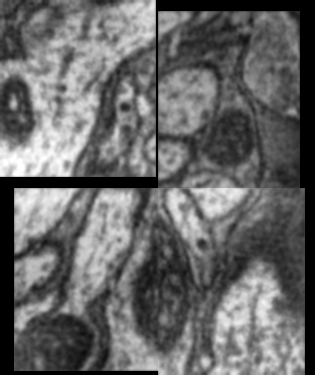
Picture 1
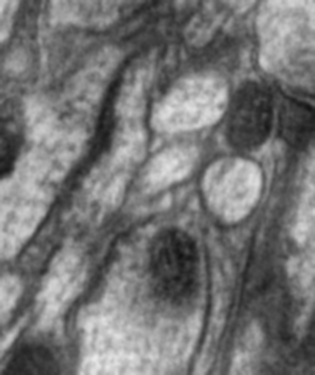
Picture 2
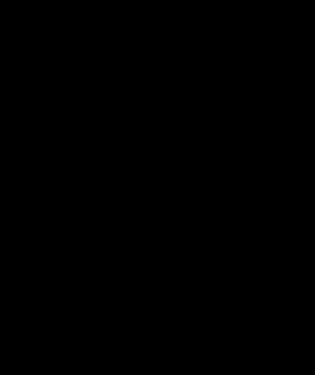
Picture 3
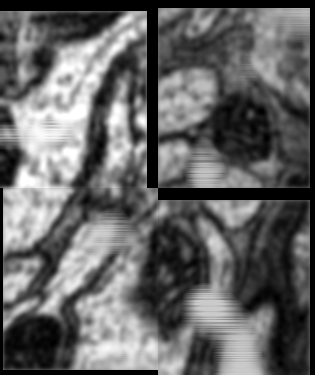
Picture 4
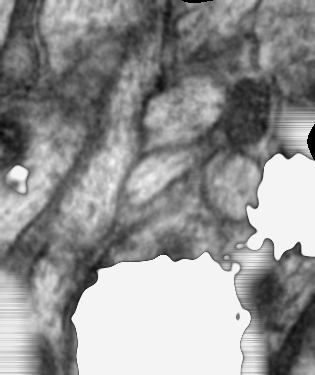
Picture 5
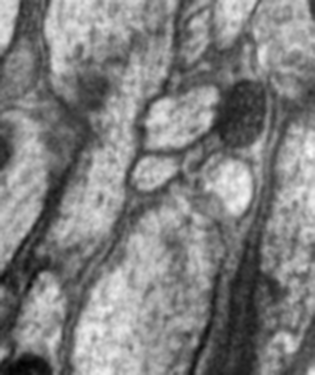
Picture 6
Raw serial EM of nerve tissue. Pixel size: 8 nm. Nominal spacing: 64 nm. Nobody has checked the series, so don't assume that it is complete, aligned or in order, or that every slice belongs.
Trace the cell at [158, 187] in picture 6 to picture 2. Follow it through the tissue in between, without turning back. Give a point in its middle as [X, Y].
[175, 165]

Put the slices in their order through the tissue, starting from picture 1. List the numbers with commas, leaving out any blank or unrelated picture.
1, 4, 2, 5, 6

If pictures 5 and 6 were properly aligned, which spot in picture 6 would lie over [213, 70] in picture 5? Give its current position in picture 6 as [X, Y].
[218, 70]

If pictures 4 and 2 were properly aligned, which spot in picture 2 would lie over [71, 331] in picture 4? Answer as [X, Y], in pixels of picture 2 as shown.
[78, 341]

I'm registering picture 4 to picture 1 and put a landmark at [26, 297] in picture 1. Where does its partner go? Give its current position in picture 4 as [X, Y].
[19, 291]

